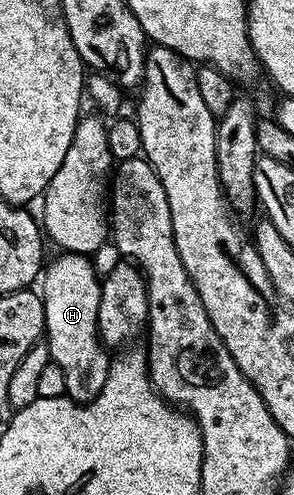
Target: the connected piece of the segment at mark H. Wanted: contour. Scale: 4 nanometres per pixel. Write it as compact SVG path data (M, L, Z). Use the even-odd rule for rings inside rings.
M60 253L56 260L47 264L46 270L42 275L42 298L44 301L44 335L48 345L48 353L51 362L62 369L66 376L66 395L76 403L88 403L98 393L102 393L102 385L106 385L108 376L108 364L110 355L102 346L99 327L98 309L101 276L98 274L95 262L87 255L74 255L71 253Z

